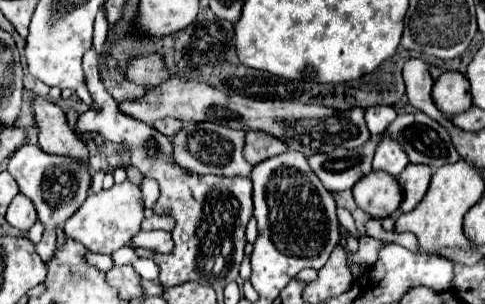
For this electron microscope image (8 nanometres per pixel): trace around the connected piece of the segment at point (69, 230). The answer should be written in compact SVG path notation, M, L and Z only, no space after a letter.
M124 181L114 185L108 191L100 191L98 195L90 195L88 201L64 223L64 231L70 239L78 241L86 249L100 249L100 253L114 253L116 249L128 245L128 241L140 231L140 223L144 219L144 201L140 189Z

